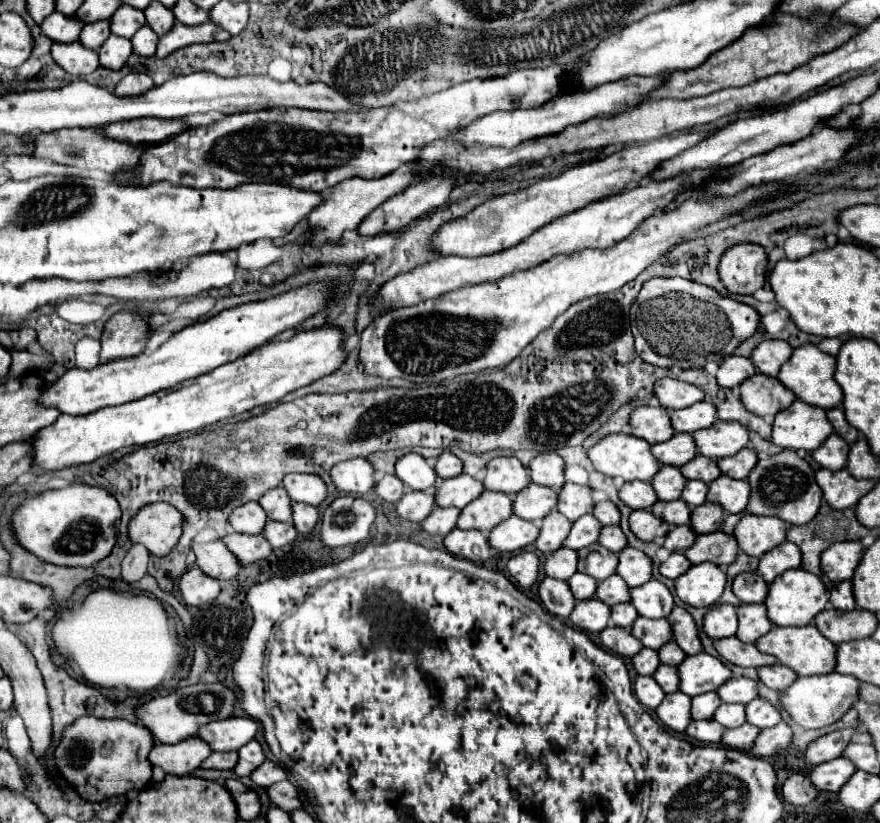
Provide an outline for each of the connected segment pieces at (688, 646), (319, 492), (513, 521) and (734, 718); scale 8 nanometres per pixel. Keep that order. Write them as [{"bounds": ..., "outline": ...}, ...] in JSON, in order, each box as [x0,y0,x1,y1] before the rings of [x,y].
[{"bounds":[667,608,703,654],"outline":[[[673,608],[673,612],[667,616],[671,630],[673,630],[673,642],[685,652],[685,654],[699,654],[703,650],[701,640],[697,636],[697,626],[691,614],[685,608]]]},{"bounds":[281,474,327,506],"outline":[[[287,474],[281,486],[287,490],[293,502],[303,502],[311,506],[319,506],[327,496],[325,482],[315,474]]]},{"bounds":[489,516,539,552],"outline":[[[511,516],[499,522],[497,528],[489,532],[489,544],[495,552],[517,552],[533,544],[537,536],[539,536],[539,528],[535,522]]]},{"bounds":[715,704,745,728],"outline":[[[721,704],[715,710],[715,718],[725,728],[737,728],[745,722],[745,706],[743,704]]]}]

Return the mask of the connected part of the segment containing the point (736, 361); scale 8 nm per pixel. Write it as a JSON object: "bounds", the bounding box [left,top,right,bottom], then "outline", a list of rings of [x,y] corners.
{"bounds":[715,356,757,388],"outline":[[[729,356],[727,360],[723,360],[719,364],[719,370],[715,374],[717,384],[721,388],[735,388],[739,386],[743,380],[747,380],[747,376],[753,376],[757,370],[753,366],[753,362],[749,358],[743,356]]]}

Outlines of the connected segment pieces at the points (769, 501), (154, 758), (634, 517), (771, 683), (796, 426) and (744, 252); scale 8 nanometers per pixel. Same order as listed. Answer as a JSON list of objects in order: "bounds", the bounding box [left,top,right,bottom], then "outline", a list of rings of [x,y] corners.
[{"bounds":[747,450,823,526],"outline":[[[783,450],[775,456],[759,460],[747,476],[747,482],[751,486],[747,512],[755,516],[777,516],[791,526],[807,524],[809,520],[813,520],[823,500],[821,488],[815,484],[813,470],[793,450]]]},{"bounds":[149,738,211,774],"outline":[[[187,738],[179,744],[161,744],[155,740],[149,752],[149,762],[163,768],[167,774],[191,774],[211,754],[211,748],[199,738]]]},{"bounds":[629,510,669,542],"outline":[[[633,510],[629,516],[629,528],[643,542],[653,542],[655,538],[663,538],[669,530],[667,522],[655,518],[649,510]]]},{"bounds":[757,664,797,692],"outline":[[[781,664],[763,666],[763,668],[757,670],[757,676],[767,688],[773,688],[773,690],[779,690],[779,692],[783,692],[787,686],[791,686],[793,680],[797,678],[795,672],[791,672],[787,666],[781,666]]]},{"bounds":[771,400,833,452],"outline":[[[795,400],[775,416],[771,442],[781,448],[813,452],[829,438],[829,434],[833,434],[833,428],[827,422],[825,410]]]},{"bounds":[717,244,767,294],"outline":[[[737,244],[725,250],[717,266],[719,280],[731,294],[753,294],[765,282],[767,254],[757,244]]]}]

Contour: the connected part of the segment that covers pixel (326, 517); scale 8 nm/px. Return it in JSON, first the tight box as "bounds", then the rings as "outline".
{"bounds":[319,496,375,548],"outline":[[[339,496],[321,518],[319,538],[329,548],[357,544],[369,536],[375,520],[373,506],[357,496]]]}

